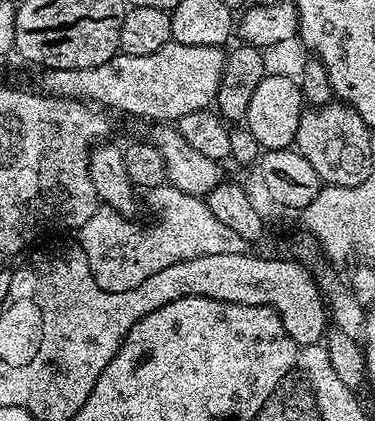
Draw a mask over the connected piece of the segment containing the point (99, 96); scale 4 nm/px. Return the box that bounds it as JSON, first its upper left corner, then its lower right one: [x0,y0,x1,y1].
[42,40,227,123]

